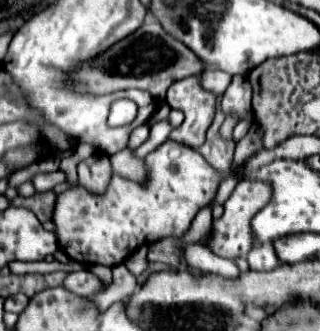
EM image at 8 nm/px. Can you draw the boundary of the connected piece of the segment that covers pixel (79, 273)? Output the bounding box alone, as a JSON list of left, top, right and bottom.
[62,270,100,296]

